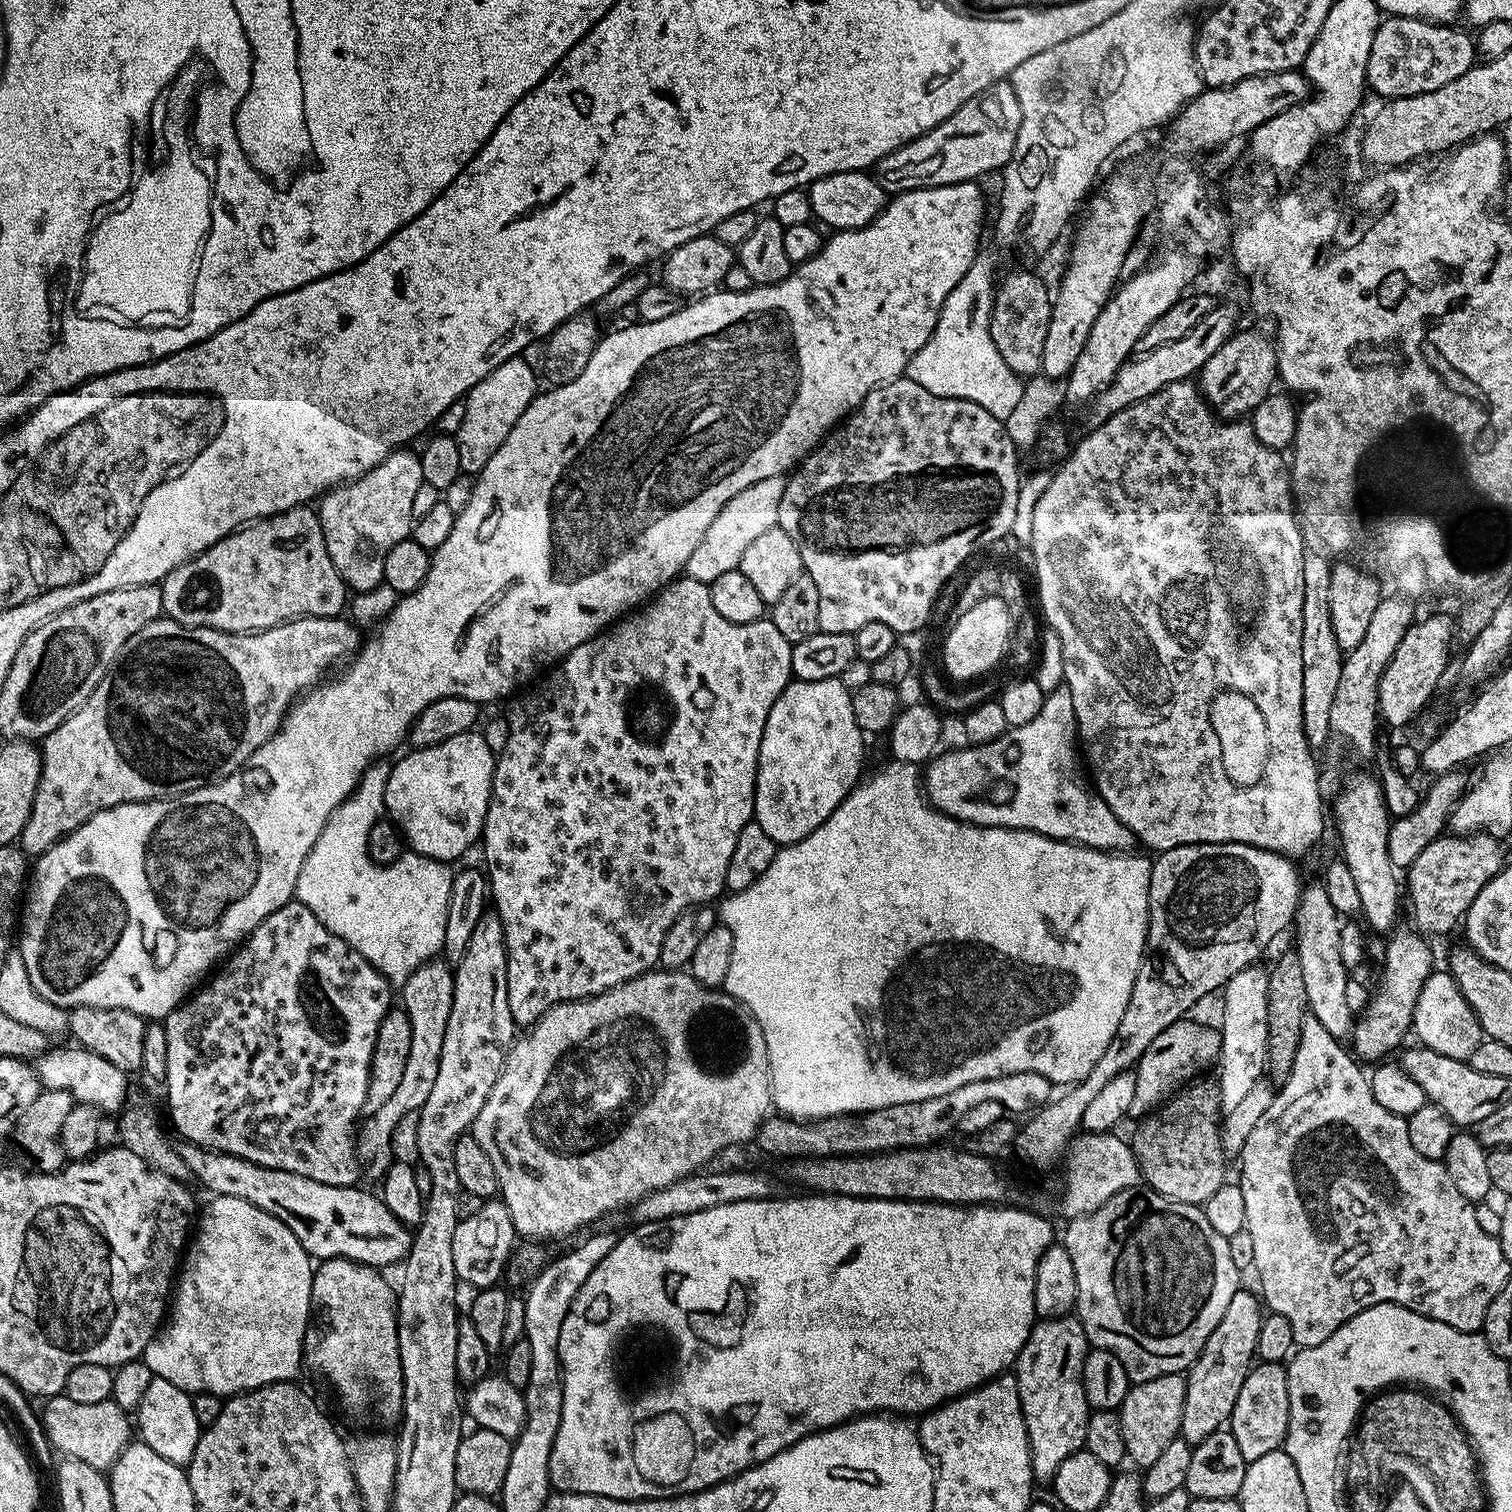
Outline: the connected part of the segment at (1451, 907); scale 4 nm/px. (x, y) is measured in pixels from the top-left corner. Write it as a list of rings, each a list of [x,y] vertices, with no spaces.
[[[1441,834],[1414,858],[1414,862],[1406,869],[1408,884],[1406,880],[1406,912],[1412,915],[1411,927],[1425,937],[1444,936],[1452,927],[1459,925],[1467,916],[1474,898],[1500,873],[1500,869],[1505,867],[1504,852],[1500,849],[1500,844],[1495,835],[1492,834]]]

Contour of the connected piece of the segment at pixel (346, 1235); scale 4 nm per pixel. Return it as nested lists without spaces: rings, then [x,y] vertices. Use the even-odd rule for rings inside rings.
[[[212,1150],[203,1153],[204,1160],[195,1161],[194,1172],[204,1179],[212,1196],[229,1196],[242,1198],[262,1210],[266,1214],[274,1214],[290,1231],[298,1242],[307,1250],[308,1255],[317,1261],[333,1260],[339,1256],[344,1260],[353,1260],[359,1264],[369,1264],[377,1270],[387,1269],[387,1264],[399,1265],[407,1256],[412,1245],[413,1233],[409,1225],[404,1224],[384,1205],[383,1199],[372,1192],[367,1192],[364,1186],[326,1186],[326,1182],[316,1182],[314,1178],[306,1178],[302,1174],[294,1174],[290,1170],[267,1168],[261,1164],[240,1158],[229,1152],[215,1152]]]

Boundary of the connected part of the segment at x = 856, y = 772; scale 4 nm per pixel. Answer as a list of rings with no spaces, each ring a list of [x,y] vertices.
[[[822,678],[818,682],[793,679],[784,687],[766,718],[756,767],[755,823],[760,824],[778,846],[793,844],[818,830],[861,779],[864,740],[865,733],[860,731],[858,722],[854,722],[852,692],[840,679]]]

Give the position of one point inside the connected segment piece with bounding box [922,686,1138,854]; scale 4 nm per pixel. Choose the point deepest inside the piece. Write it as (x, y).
(1029, 777)

